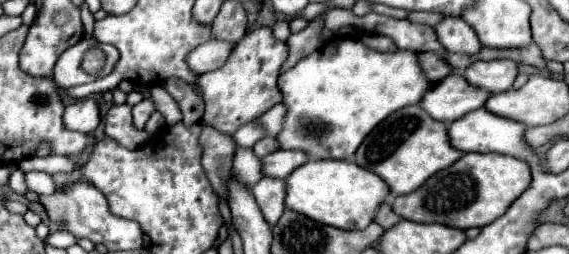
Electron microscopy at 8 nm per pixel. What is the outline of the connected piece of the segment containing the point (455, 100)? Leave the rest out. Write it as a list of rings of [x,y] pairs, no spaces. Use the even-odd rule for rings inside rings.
[[[449,74],[429,88],[421,100],[421,108],[435,120],[451,124],[467,112],[483,108],[489,96],[491,92],[471,86],[461,74]]]

